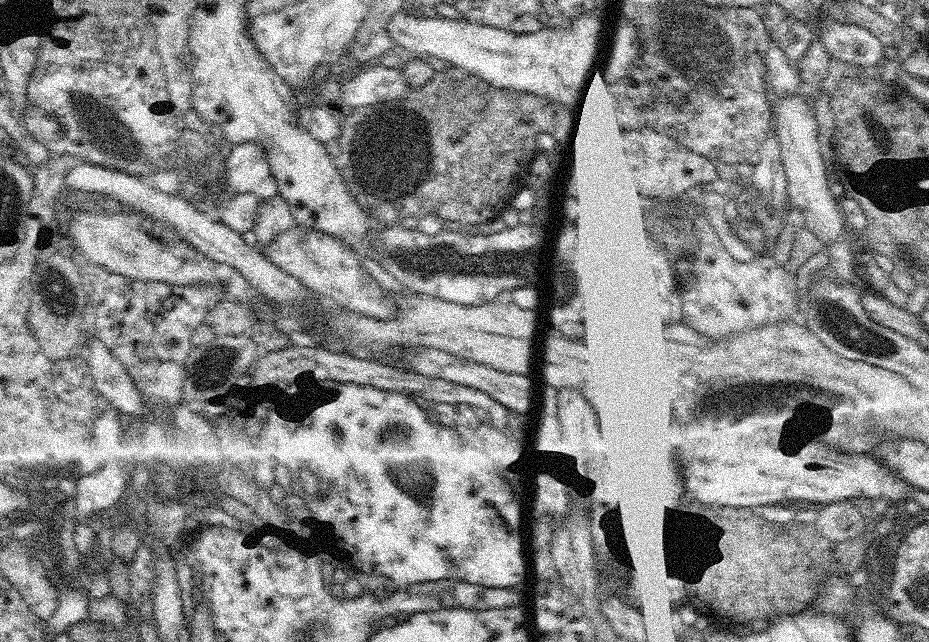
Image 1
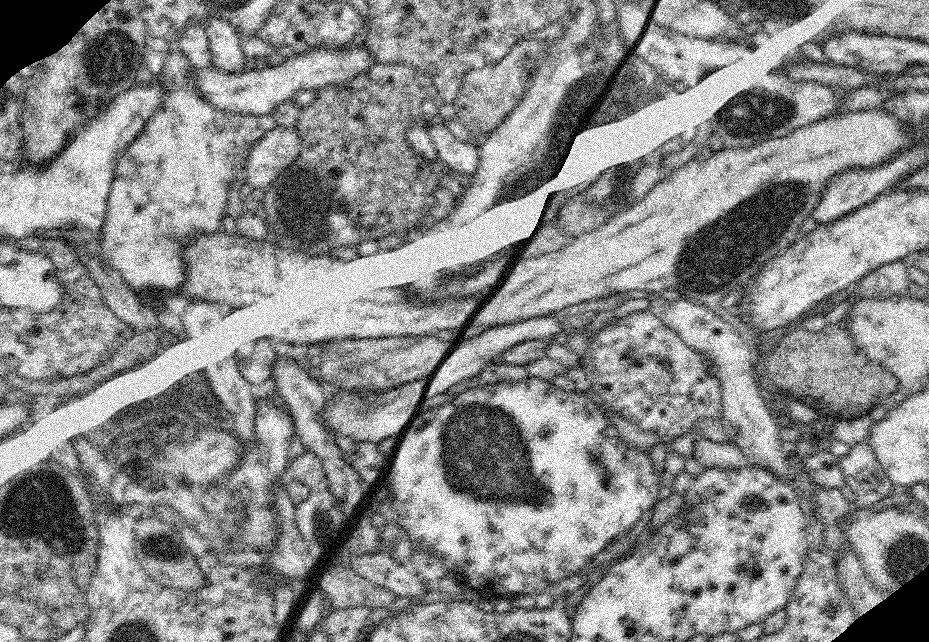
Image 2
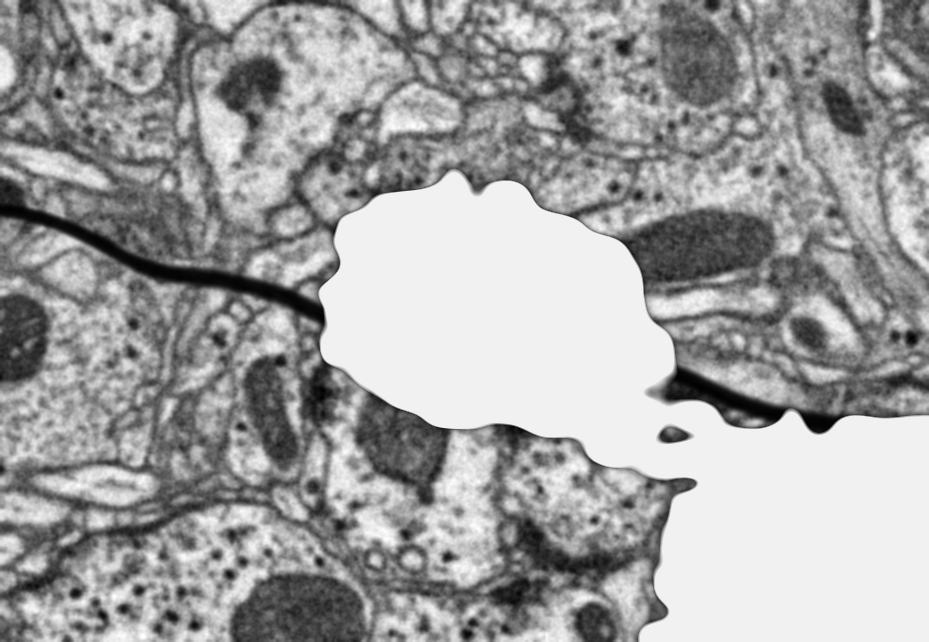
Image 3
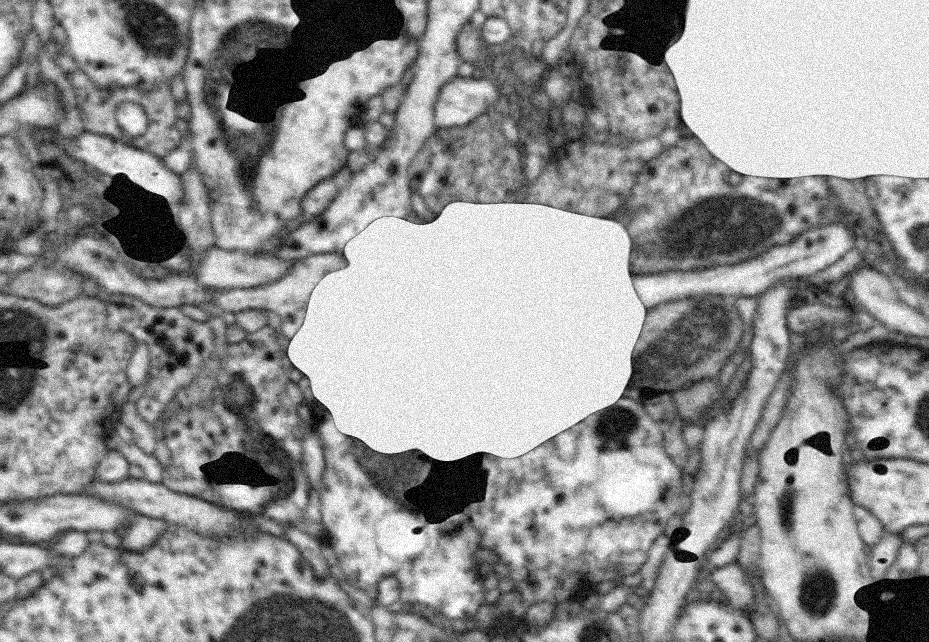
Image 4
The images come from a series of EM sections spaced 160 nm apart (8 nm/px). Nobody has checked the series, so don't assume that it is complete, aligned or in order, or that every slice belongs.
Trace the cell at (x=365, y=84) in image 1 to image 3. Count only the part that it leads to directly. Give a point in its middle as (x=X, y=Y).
(x=415, y=108)

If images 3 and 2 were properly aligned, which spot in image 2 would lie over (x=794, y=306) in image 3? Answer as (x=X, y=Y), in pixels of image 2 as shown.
(x=693, y=77)

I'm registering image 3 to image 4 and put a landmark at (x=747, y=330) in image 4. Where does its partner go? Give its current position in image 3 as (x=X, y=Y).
(x=746, y=353)

